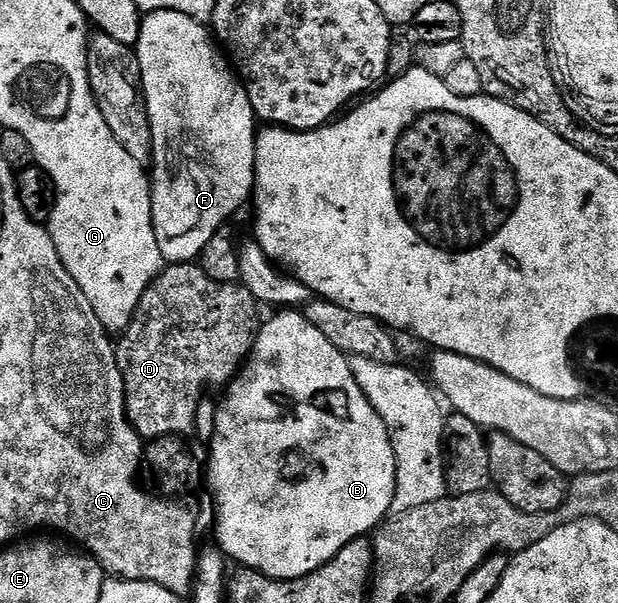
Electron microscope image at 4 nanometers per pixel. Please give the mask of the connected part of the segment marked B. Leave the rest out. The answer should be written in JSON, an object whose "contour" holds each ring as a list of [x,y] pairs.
{"contour":[[[283,309],[271,320],[264,322],[255,338],[255,347],[247,356],[246,363],[239,369],[239,374],[231,380],[226,388],[223,403],[218,404],[216,438],[209,444],[211,450],[211,467],[209,463],[209,483],[215,494],[215,535],[217,546],[228,560],[235,559],[244,568],[260,571],[271,579],[300,579],[303,575],[313,573],[325,566],[329,560],[345,545],[354,539],[370,536],[392,514],[393,493],[397,485],[397,461],[393,453],[393,445],[389,441],[389,433],[385,429],[385,421],[377,417],[377,409],[369,405],[365,393],[361,393],[361,385],[353,377],[347,364],[348,356],[333,345],[329,345],[329,337],[308,321],[306,314],[295,309]]]}

